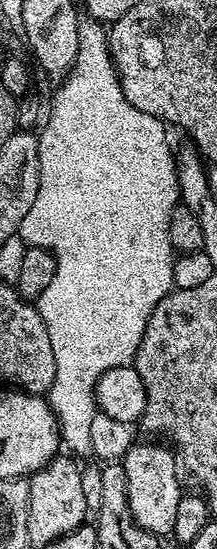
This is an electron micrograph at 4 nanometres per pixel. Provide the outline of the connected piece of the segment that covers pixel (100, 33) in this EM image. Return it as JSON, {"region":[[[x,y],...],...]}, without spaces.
{"region":[[[99,23],[80,24],[79,50],[77,59],[66,77],[62,78],[59,90],[51,101],[51,114],[46,114],[41,128],[38,130],[39,138],[39,186],[37,199],[33,199],[33,207],[29,207],[29,215],[21,219],[19,238],[32,249],[47,249],[55,257],[55,274],[51,276],[49,287],[45,287],[43,294],[37,298],[37,308],[45,327],[49,331],[49,343],[53,343],[53,359],[55,360],[55,378],[49,394],[51,410],[55,412],[55,422],[59,425],[59,435],[64,446],[67,445],[72,454],[85,455],[91,453],[91,440],[89,439],[89,426],[97,412],[95,403],[95,384],[101,379],[105,371],[113,367],[132,364],[135,352],[139,350],[141,339],[145,335],[145,327],[161,299],[165,299],[175,289],[175,263],[176,254],[171,247],[169,235],[169,219],[173,215],[176,205],[180,204],[179,176],[175,173],[177,164],[173,156],[173,149],[167,146],[167,133],[164,122],[158,121],[153,115],[145,115],[125,99],[121,91],[119,76],[115,73],[115,65],[111,61],[111,46],[104,26]]]}

